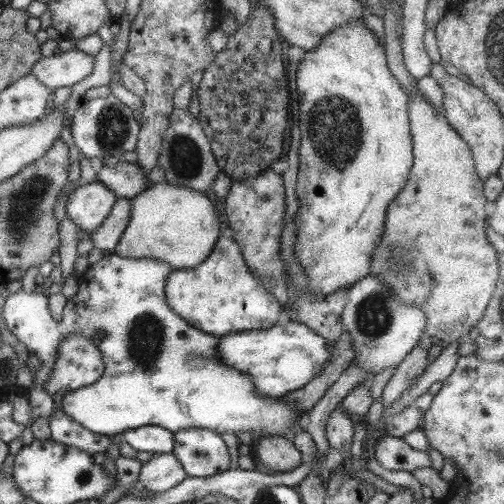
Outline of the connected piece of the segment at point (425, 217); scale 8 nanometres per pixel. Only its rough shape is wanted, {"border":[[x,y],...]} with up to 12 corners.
{"border":[[419,89],[370,276],[445,348],[499,278],[468,143]]}

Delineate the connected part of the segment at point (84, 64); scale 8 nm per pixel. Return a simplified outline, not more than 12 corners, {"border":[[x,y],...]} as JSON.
{"border":[[74,48],[42,57],[32,73],[50,90],[92,74],[95,56]]}

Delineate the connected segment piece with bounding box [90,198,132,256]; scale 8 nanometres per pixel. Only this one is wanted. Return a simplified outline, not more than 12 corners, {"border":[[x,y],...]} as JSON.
{"border":[[117,198],[98,231],[90,233],[104,256],[115,253],[130,223],[130,199]]}

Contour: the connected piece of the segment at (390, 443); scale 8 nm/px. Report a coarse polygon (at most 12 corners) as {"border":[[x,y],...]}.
{"border":[[386,434],[375,459],[388,470],[412,472],[431,466],[427,451]]}

